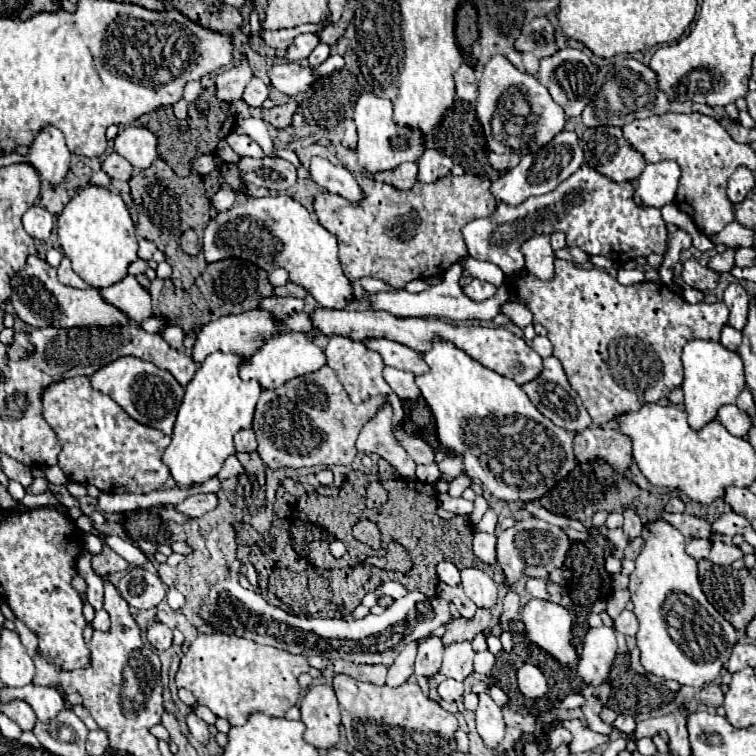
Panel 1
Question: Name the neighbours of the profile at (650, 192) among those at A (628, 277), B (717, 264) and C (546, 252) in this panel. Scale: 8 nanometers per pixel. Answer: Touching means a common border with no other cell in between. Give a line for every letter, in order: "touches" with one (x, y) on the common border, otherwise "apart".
A: apart
B: apart
C: apart

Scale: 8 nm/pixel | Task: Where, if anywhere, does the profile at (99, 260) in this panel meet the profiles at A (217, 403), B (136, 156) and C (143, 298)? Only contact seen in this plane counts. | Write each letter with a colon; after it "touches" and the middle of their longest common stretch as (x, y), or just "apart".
A: apart
B: apart
C: touches (113, 283)

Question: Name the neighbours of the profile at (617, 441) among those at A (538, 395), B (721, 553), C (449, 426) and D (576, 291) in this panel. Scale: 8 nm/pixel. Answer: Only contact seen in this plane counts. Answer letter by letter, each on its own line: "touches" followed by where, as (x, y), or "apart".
A: touches (583, 429)
B: apart
C: touches (572, 450)
D: touches (602, 425)

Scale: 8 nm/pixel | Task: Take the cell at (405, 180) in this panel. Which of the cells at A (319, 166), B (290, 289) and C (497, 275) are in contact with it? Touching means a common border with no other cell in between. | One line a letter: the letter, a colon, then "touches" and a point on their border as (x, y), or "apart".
A: apart
B: apart
C: apart

